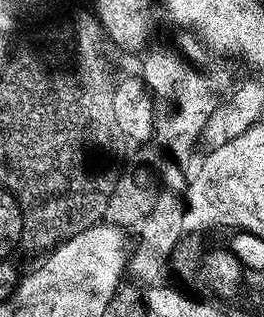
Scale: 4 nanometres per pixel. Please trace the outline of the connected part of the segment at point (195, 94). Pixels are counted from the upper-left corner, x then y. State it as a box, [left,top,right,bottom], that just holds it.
[128,48,209,287]

